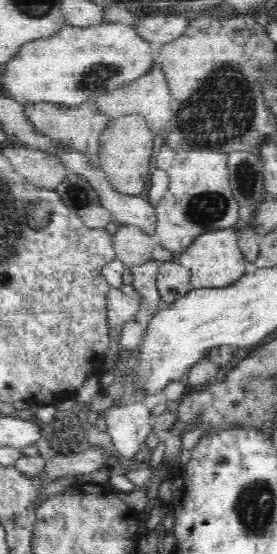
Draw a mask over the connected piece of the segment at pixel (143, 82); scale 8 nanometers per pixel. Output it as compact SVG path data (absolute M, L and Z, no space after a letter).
M154 64L154 68L147 74L140 76L135 81L128 82L111 92L106 92L96 98L96 105L101 111L107 113L112 119L128 114L141 115L149 128L154 133L161 133L171 118L171 89L167 84L167 77L160 68Z

